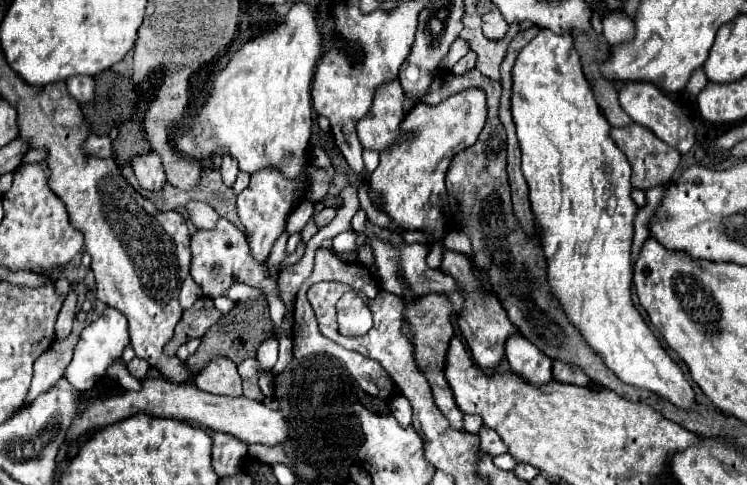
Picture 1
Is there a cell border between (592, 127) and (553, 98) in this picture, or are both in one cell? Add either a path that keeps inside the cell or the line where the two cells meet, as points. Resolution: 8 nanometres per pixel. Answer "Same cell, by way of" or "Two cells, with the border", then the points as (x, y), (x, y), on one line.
Same cell, by way of (587, 136), (568, 143)

